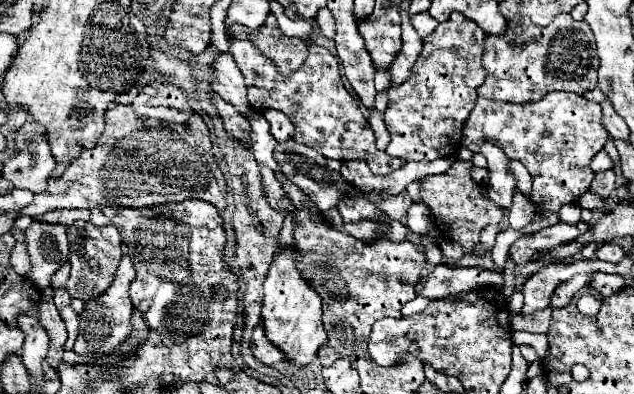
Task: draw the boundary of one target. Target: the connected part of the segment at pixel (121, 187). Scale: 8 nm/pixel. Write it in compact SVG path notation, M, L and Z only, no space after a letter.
M136 115L136 131L118 131L108 121L96 147L84 151L62 177L52 177L46 191L36 195L22 215L38 217L60 207L148 207L186 199L206 201L220 211L226 207L226 183L212 155L208 127L200 115L192 115L182 125Z

